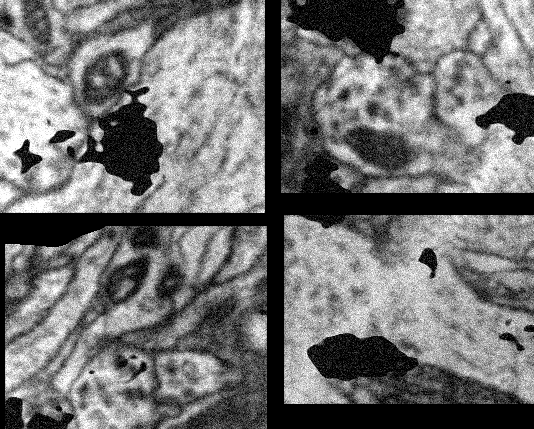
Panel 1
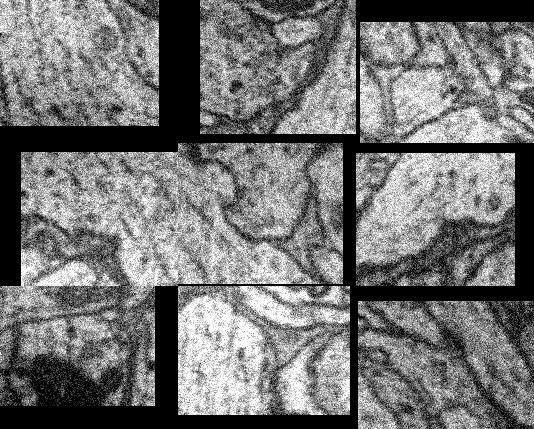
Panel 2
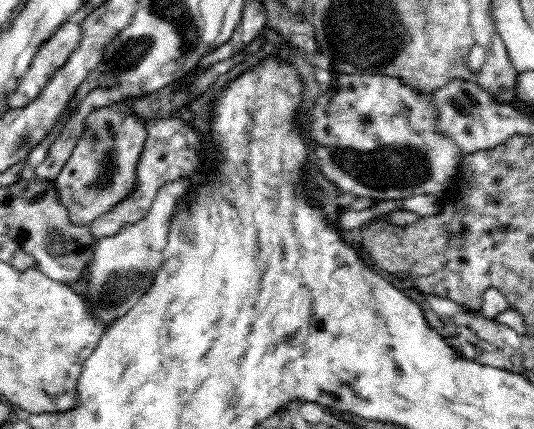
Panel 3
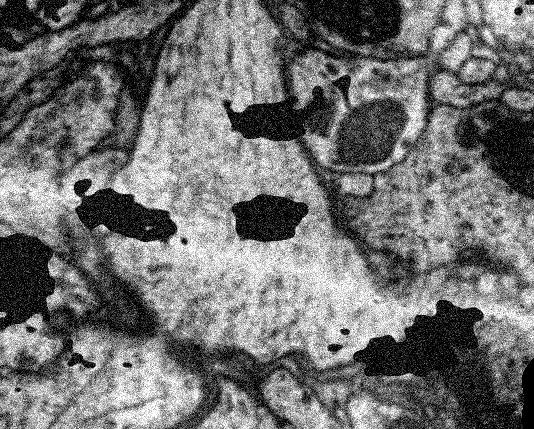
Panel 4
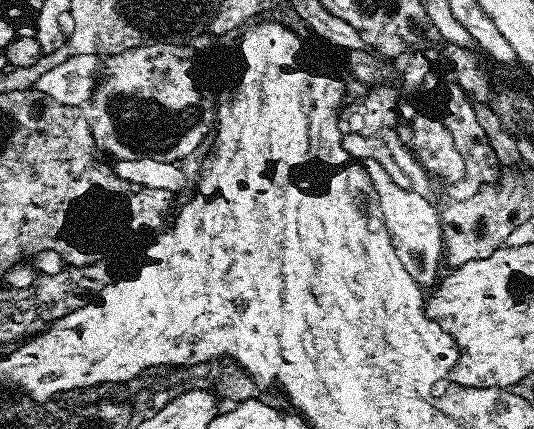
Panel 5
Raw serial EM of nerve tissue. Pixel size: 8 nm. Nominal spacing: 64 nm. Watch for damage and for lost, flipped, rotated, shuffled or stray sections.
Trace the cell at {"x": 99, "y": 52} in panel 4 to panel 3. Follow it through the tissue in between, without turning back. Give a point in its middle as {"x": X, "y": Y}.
{"x": 158, "y": 164}

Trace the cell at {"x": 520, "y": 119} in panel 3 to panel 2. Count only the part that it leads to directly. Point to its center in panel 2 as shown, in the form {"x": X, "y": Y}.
{"x": 0, "y": 356}

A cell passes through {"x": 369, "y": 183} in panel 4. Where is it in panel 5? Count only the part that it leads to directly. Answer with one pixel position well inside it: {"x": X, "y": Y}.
{"x": 164, "y": 176}

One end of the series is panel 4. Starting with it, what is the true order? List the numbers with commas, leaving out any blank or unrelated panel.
4, 2, 5, 3, 1

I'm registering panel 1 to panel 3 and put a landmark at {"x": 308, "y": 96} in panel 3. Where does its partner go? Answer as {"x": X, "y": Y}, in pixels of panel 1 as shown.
{"x": 319, "y": 78}

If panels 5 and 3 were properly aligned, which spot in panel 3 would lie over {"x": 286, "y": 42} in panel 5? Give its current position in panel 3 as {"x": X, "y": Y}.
{"x": 258, "y": 66}

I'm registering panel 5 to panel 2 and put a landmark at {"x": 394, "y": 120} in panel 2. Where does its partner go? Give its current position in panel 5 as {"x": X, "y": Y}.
{"x": 443, "y": 253}

